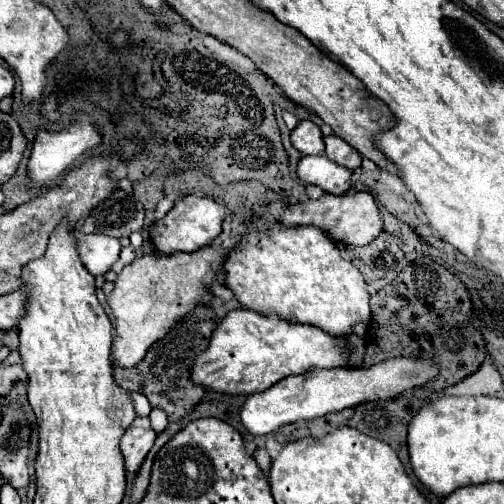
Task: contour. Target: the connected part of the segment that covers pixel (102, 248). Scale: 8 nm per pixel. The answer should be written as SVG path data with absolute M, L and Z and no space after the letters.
M80 234L78 254L92 276L104 276L120 256L120 242L104 234Z

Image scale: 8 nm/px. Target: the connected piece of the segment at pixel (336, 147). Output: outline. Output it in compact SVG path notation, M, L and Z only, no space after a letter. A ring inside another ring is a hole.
M334 134L326 136L324 142L326 142L326 156L330 160L334 160L340 166L348 166L350 170L360 168L360 164L362 164L360 154L348 142L344 142L340 136L334 136Z

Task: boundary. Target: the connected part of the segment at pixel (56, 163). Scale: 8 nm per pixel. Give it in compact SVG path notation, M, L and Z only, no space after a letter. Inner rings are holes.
M76 114L74 116L76 122L66 128L60 134L52 134L52 132L38 132L34 148L32 148L32 156L28 162L28 176L32 180L32 184L46 184L50 180L56 180L66 168L70 168L86 150L92 150L100 144L100 134L96 132L96 128L92 126L90 118L86 114Z

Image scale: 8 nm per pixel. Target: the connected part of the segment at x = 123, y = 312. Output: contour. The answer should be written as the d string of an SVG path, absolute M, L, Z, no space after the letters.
M218 246L218 248L200 248L196 252L176 252L172 256L140 256L136 258L132 264L128 264L116 278L116 286L114 292L108 296L108 304L116 316L116 340L112 344L112 356L114 362L120 364L122 368L132 368L136 366L146 350L150 348L152 342L164 338L168 334L168 330L172 328L172 324L176 324L176 320L184 318L188 312L192 312L192 308L198 302L204 302L206 298L210 298L210 286L214 280L220 280L216 276L216 272L212 270L214 264L222 264L226 258L228 250Z

